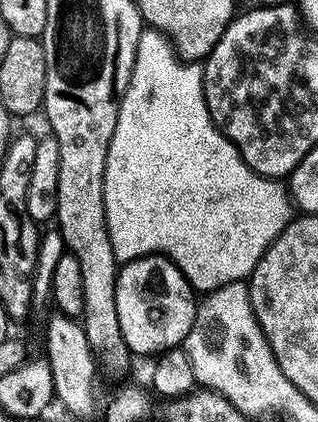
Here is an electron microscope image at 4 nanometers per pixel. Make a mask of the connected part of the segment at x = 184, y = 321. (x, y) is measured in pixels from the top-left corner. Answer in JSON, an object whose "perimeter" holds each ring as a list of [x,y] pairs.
{"perimeter":[[[149,255],[121,264],[116,275],[116,298],[118,299],[118,323],[133,354],[152,353],[159,355],[166,349],[183,346],[186,335],[196,318],[197,298],[184,277],[184,272],[169,257]]]}

